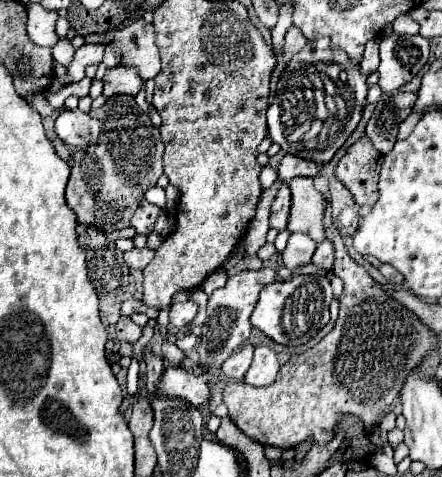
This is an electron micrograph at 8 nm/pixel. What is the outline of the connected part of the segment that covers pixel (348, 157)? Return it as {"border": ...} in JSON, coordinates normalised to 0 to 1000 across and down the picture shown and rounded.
{"border":[[[824,283],[805,296],[760,350],[760,371],[796,405],[814,434],[842,434],[855,413],[855,363],[864,325]]]}

